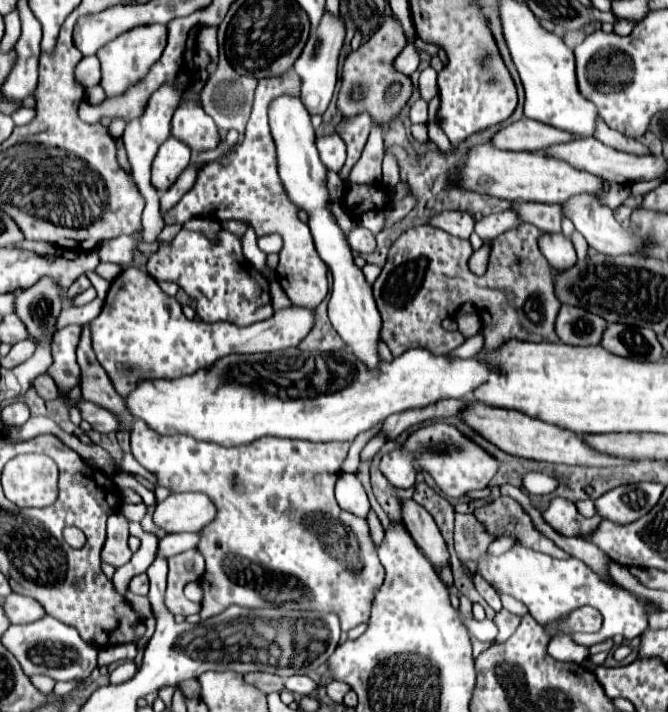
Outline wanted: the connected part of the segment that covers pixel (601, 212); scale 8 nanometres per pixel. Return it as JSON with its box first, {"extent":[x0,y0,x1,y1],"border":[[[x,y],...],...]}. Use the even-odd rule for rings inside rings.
{"extent":[561,181,643,255],"border":[[[607,181],[607,189],[603,189],[603,193],[599,193],[599,197],[591,197],[591,195],[585,195],[585,193],[583,193],[583,197],[571,197],[571,201],[565,201],[561,205],[563,207],[563,217],[571,219],[575,229],[589,243],[589,247],[593,247],[599,253],[605,253],[605,255],[623,255],[623,253],[641,251],[643,249],[643,241],[639,241],[639,237],[631,235],[629,231],[621,229],[621,225],[613,217],[613,211],[599,201],[603,195],[607,195],[609,187],[611,187],[611,183]]]}

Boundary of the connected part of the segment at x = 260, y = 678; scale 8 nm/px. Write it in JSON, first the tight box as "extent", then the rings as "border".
{"extent":[245,673,285,693],"border":[[[247,673],[245,675],[247,683],[253,683],[257,689],[261,689],[263,693],[273,693],[273,691],[283,691],[285,689],[285,681],[279,675],[273,673]]]}

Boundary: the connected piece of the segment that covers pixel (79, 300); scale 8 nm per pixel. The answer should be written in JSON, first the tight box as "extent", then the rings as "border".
{"extent":[62,286,97,306],"border":[[[91,286],[89,289],[77,295],[75,298],[69,298],[66,294],[63,294],[62,301],[80,306],[91,302],[93,299],[95,299],[95,297],[97,297],[96,290]]]}

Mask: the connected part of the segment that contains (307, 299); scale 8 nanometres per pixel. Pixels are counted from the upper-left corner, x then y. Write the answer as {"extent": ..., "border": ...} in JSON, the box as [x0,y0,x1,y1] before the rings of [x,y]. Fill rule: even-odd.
{"extent":[163,73,329,309],"border":[[[285,73],[283,77],[267,77],[267,81],[259,81],[253,101],[253,113],[247,123],[245,137],[241,139],[241,145],[221,163],[209,163],[203,173],[199,173],[195,187],[185,193],[175,205],[175,209],[167,211],[163,221],[165,225],[173,223],[187,223],[193,217],[211,217],[217,221],[243,221],[255,229],[255,235],[261,237],[267,233],[277,233],[283,238],[283,249],[281,249],[281,261],[277,267],[277,277],[291,299],[293,305],[313,309],[317,307],[327,291],[329,291],[329,279],[327,279],[327,265],[323,265],[309,225],[299,221],[299,207],[291,205],[283,183],[279,181],[277,173],[277,157],[275,157],[275,143],[269,133],[267,123],[267,107],[269,103],[287,93],[293,97],[299,97],[299,77],[295,73]]]}

